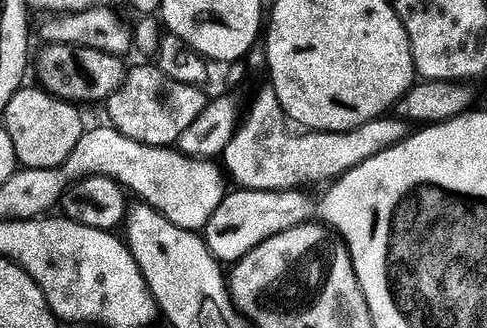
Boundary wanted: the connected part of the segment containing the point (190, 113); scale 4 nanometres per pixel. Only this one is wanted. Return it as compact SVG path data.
M157 64L138 65L127 72L123 85L105 102L104 108L110 112L109 124L136 143L154 148L177 146L180 135L200 119L208 104L207 90L197 85L176 83L168 79Z

